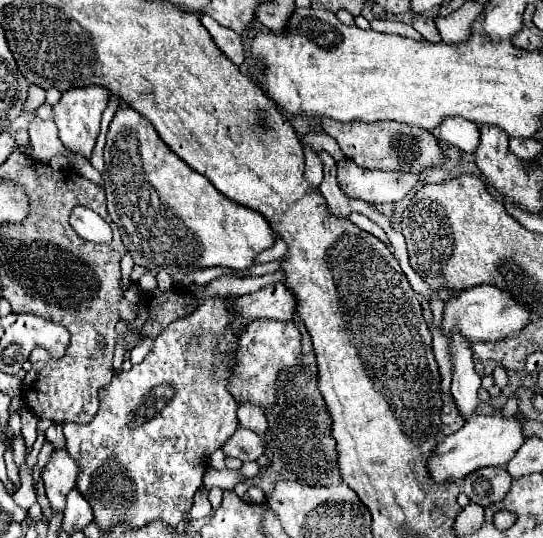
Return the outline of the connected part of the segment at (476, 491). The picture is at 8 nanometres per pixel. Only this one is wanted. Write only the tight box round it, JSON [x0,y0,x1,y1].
[463,467,511,505]

